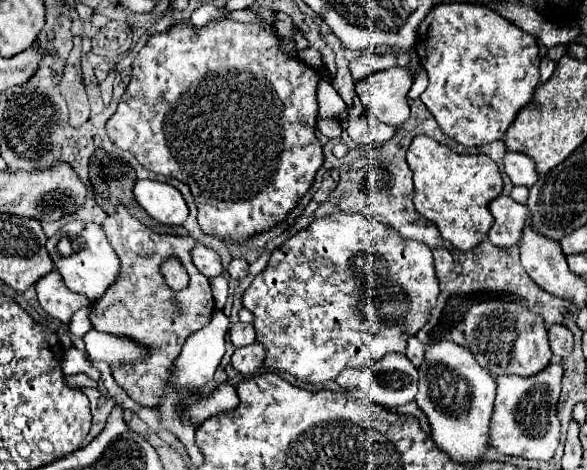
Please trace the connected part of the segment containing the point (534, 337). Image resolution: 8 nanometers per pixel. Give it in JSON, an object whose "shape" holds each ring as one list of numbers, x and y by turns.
{"shape":[[490,299,474,305,464,317,464,337,480,367,492,375,532,377,544,371,552,359,544,319,512,301]]}

